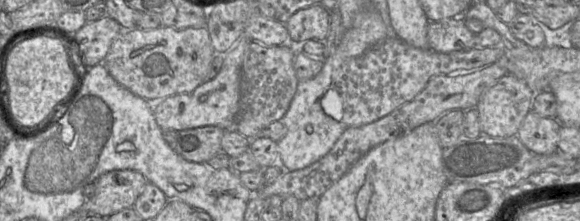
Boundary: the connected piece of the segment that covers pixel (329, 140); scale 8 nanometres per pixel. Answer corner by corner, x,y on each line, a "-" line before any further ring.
336,48
331,56
324,58
323,67
315,77
299,82
287,112
280,119
287,128
286,135
277,142
278,163
284,170
301,170
312,165
332,149
336,141
347,129
342,122
336,121
327,115
320,103
323,95
332,88
333,72
339,69
345,61
343,51

